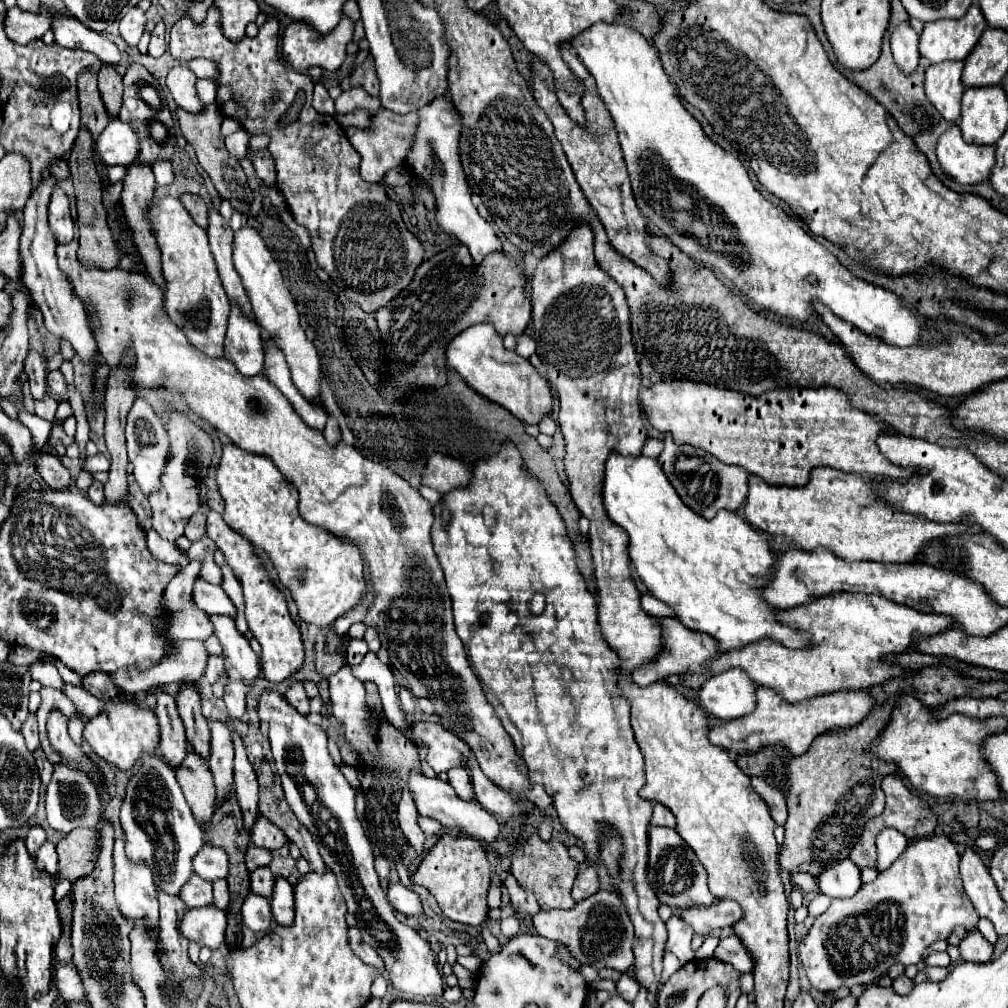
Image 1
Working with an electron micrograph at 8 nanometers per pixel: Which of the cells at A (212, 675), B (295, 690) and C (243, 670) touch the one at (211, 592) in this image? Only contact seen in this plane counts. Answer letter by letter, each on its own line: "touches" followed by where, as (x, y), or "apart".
A: apart
B: apart
C: touches (222, 614)

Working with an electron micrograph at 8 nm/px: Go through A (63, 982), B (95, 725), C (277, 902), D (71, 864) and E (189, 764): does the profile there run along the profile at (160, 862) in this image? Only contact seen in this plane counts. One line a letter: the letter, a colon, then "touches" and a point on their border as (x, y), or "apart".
A: apart
B: touches (141, 755)
C: apart
D: apart
E: touches (185, 798)

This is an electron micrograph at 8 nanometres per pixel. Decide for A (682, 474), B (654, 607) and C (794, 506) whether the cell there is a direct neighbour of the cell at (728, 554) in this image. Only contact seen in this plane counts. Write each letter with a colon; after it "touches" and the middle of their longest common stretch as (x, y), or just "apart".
A: touches (683, 501)
B: touches (663, 602)
C: touches (757, 529)

